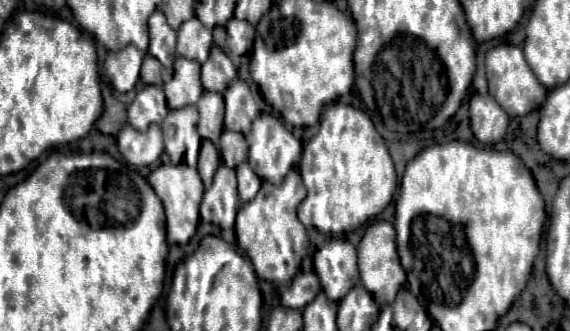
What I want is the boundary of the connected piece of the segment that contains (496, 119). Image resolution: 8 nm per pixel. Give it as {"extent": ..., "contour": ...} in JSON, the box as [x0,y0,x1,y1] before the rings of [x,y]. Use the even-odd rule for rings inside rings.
{"extent":[471,94,509,146],"contour":[[[475,94],[471,98],[471,130],[481,144],[493,146],[501,142],[505,138],[507,128],[509,128],[509,116],[495,102],[493,96]]]}

